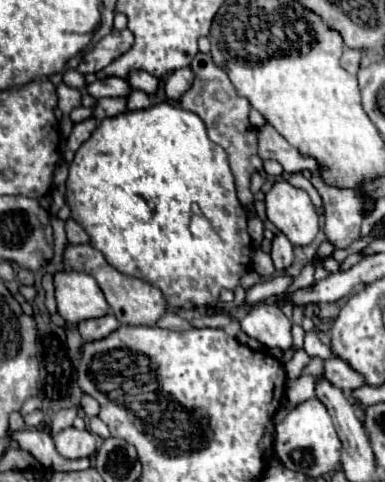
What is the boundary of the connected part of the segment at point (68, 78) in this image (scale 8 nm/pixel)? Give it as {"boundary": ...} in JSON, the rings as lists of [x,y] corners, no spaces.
{"boundary":[[[67,69],[63,73],[63,83],[69,85],[69,87],[75,87],[79,91],[85,91],[87,89],[87,79],[79,71],[75,71],[75,69]]]}

